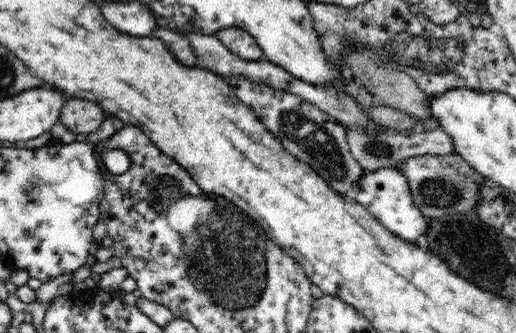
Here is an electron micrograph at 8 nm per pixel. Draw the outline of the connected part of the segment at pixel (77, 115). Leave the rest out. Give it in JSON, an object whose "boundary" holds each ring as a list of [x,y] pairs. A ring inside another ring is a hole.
{"boundary":[[[67,98],[64,107],[62,107],[59,121],[75,135],[94,133],[107,119],[104,112],[99,104],[92,101]]]}

